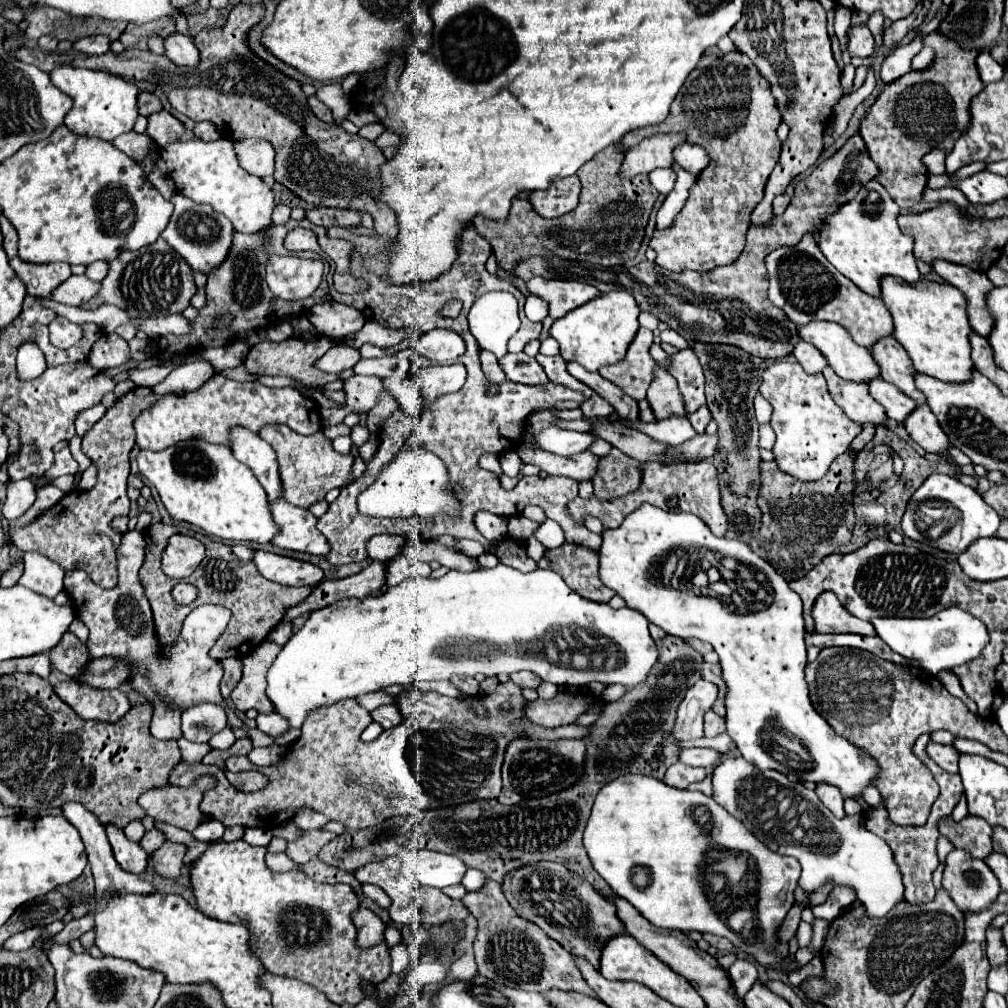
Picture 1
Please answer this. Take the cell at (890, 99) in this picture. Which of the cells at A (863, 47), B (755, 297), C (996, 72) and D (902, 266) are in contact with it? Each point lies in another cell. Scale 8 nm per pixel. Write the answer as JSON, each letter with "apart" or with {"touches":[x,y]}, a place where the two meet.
{"A":"apart","B":{"touches":[878,169]},"C":{"touches":[977,69]},"D":{"touches":[889,194]}}

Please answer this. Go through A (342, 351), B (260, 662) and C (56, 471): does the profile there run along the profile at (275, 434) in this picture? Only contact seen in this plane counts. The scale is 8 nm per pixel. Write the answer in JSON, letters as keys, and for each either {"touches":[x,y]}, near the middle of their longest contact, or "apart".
{"A":"apart","B":"apart","C":"apart"}

